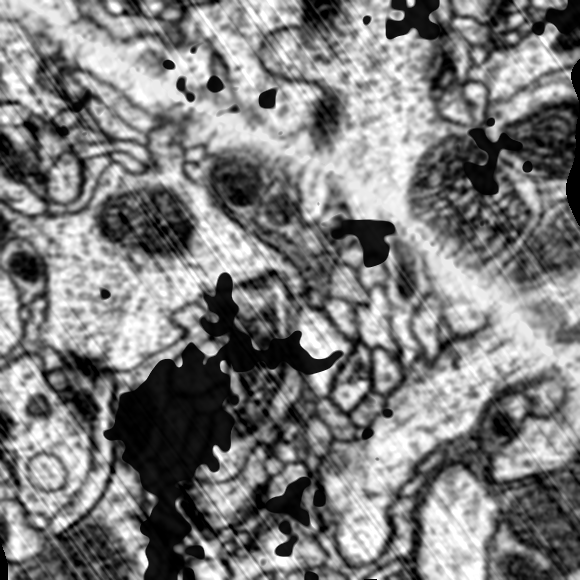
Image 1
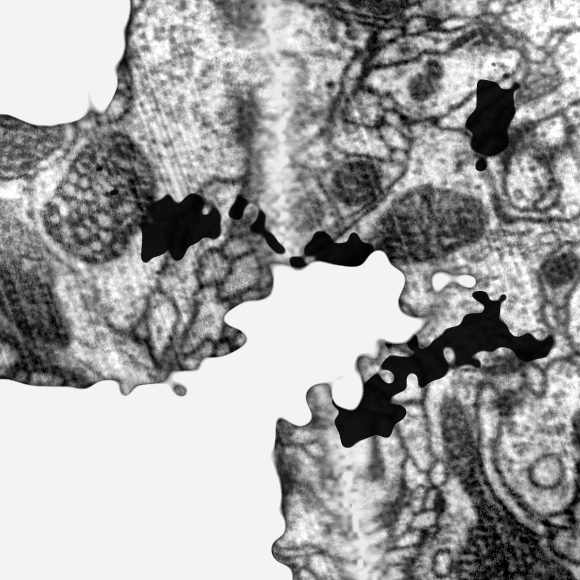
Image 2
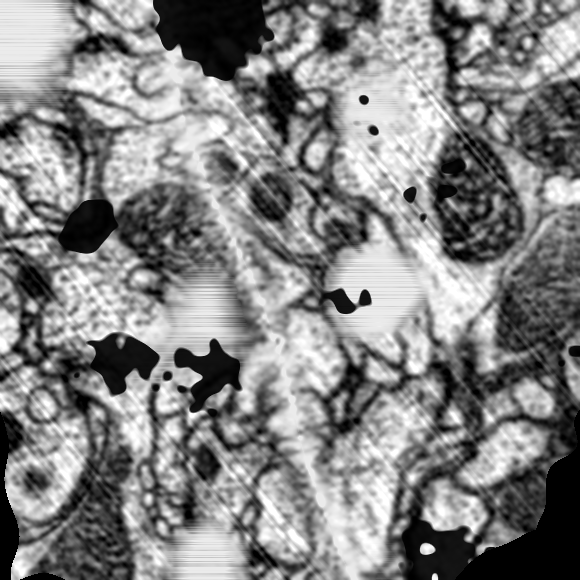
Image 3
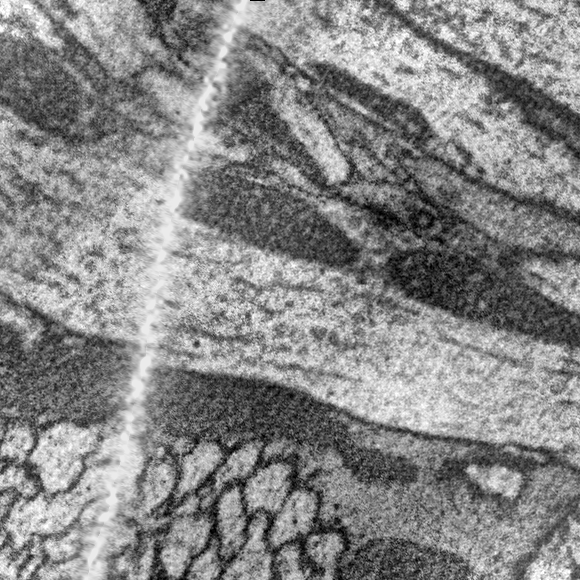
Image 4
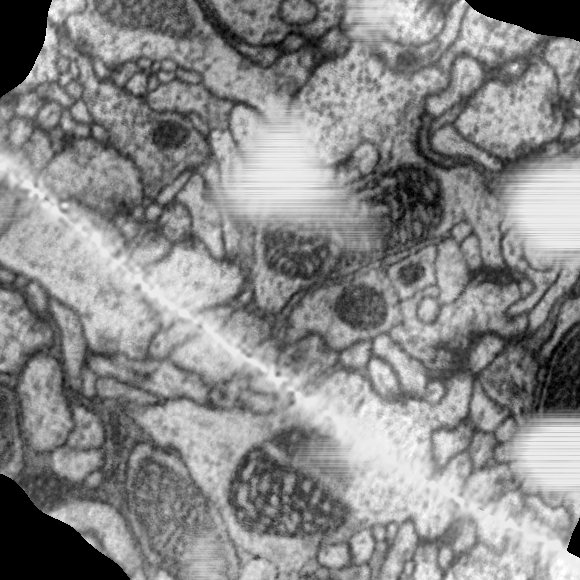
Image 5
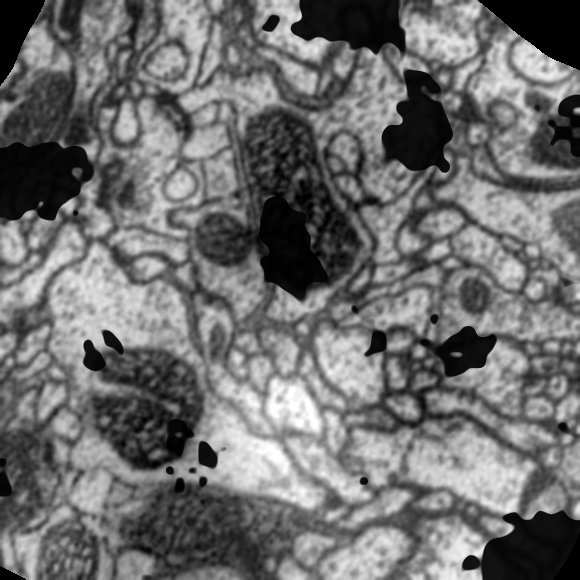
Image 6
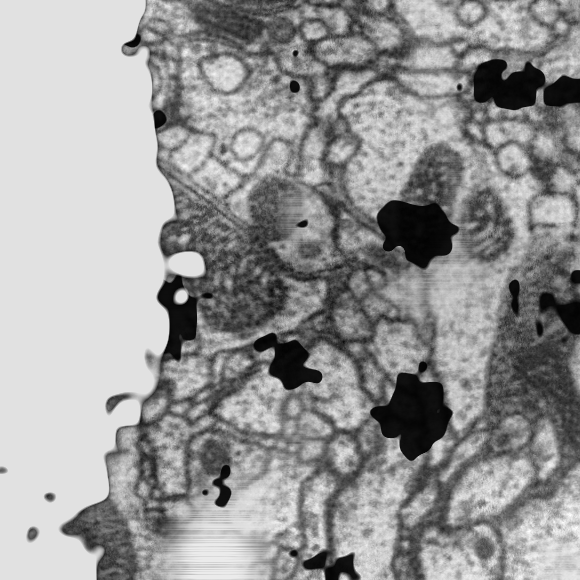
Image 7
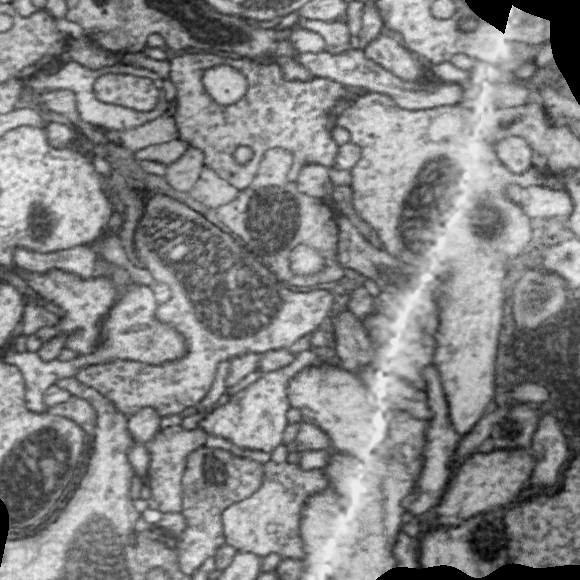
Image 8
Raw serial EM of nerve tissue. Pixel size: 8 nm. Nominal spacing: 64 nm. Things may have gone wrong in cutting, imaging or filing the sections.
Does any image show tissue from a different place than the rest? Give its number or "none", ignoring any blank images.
4

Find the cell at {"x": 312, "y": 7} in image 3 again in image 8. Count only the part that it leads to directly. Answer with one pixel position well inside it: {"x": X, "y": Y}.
{"x": 308, "y": 41}

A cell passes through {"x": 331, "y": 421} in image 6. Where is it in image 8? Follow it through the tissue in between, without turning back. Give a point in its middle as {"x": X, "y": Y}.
{"x": 410, "y": 401}

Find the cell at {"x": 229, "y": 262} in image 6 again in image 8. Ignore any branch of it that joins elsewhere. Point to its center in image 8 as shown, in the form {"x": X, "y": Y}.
{"x": 271, "y": 216}

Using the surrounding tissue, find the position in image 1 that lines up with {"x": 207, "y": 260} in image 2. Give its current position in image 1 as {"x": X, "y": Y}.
{"x": 381, "y": 274}

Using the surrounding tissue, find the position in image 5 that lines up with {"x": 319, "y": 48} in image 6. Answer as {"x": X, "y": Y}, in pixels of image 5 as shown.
{"x": 457, "y": 116}

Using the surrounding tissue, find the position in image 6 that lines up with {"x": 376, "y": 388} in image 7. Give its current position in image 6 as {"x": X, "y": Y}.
{"x": 337, "y": 411}

